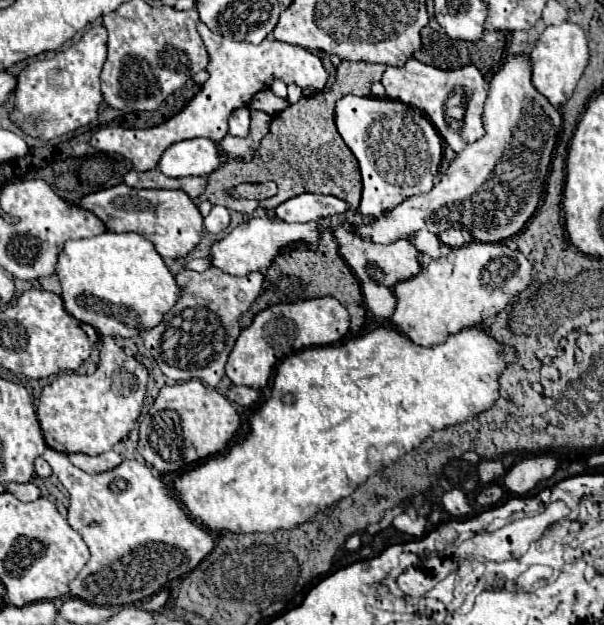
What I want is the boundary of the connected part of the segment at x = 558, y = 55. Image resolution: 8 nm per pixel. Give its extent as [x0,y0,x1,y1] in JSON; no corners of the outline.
[527,22,587,108]

